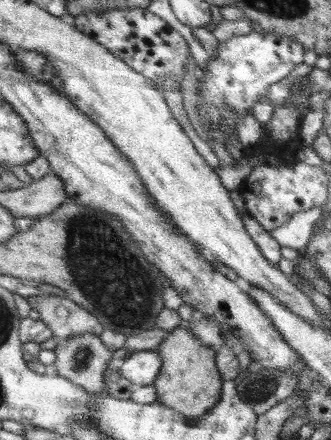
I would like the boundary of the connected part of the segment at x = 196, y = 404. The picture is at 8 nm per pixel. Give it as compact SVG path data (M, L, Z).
M181 325L172 330L156 348L162 358L160 374L153 383L159 403L184 414L189 421L207 415L221 400L223 378L214 365L214 347L204 345L188 327Z

